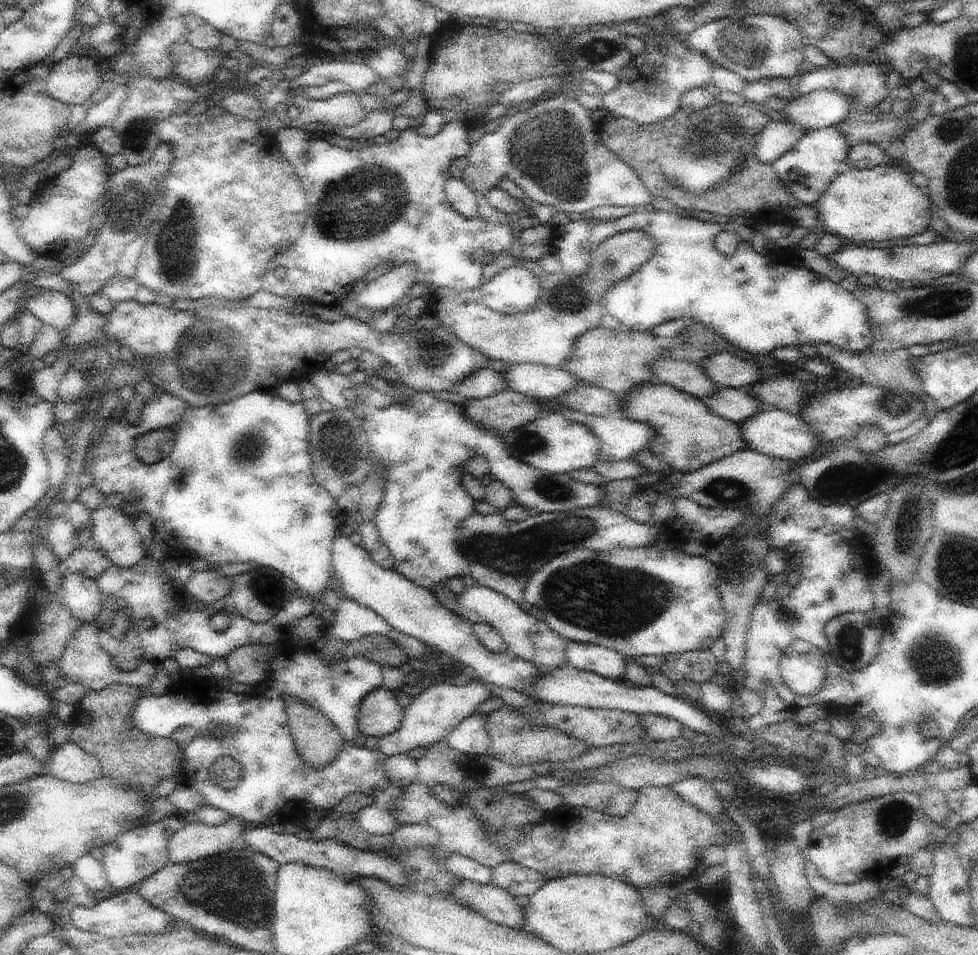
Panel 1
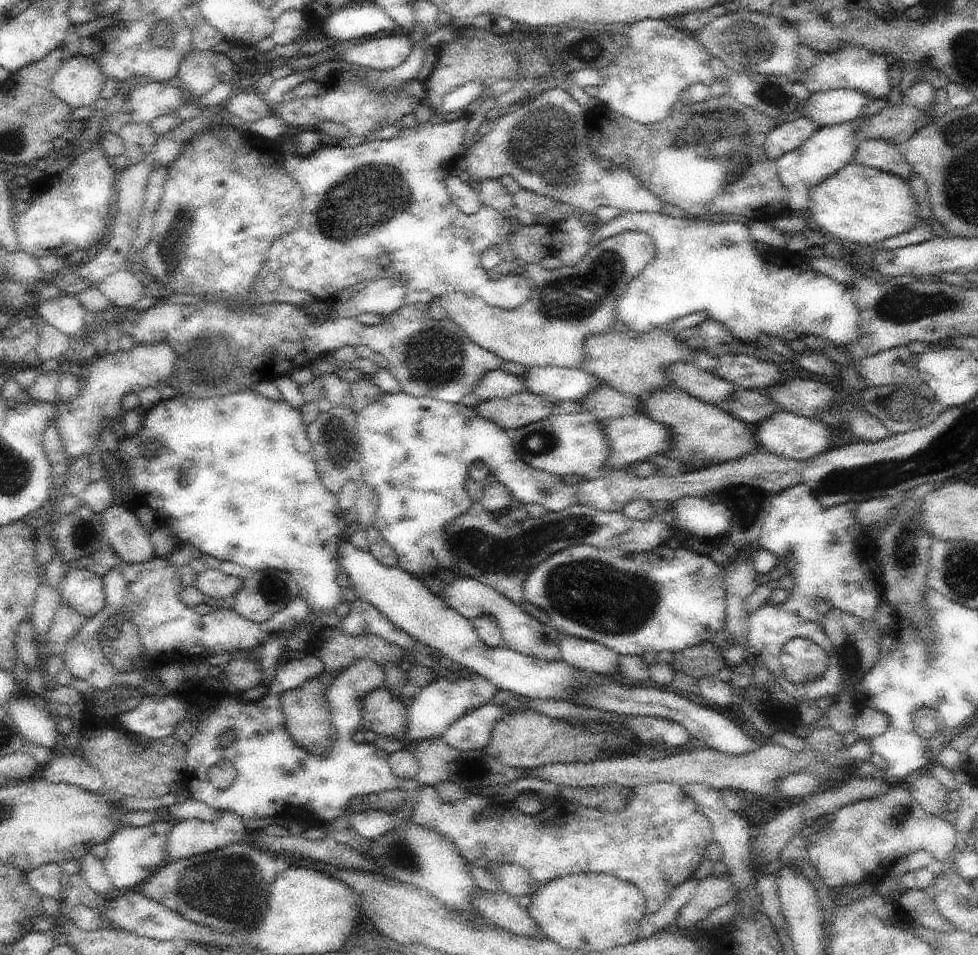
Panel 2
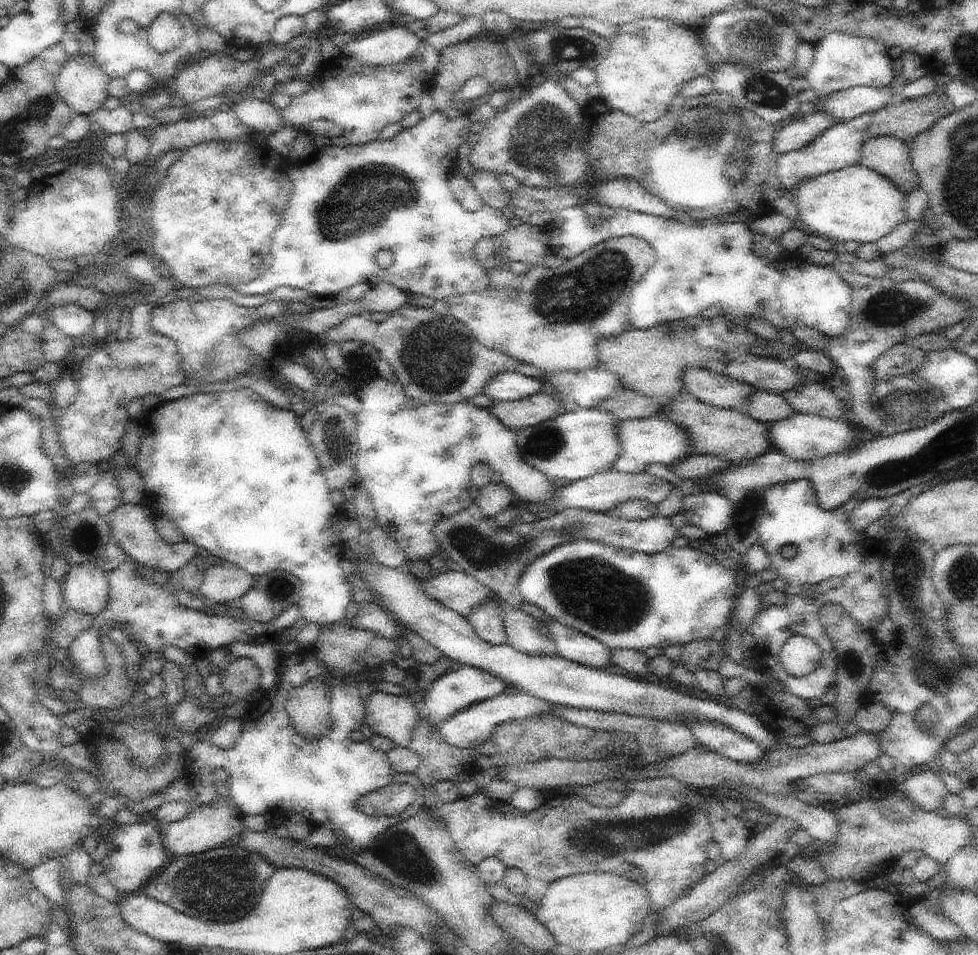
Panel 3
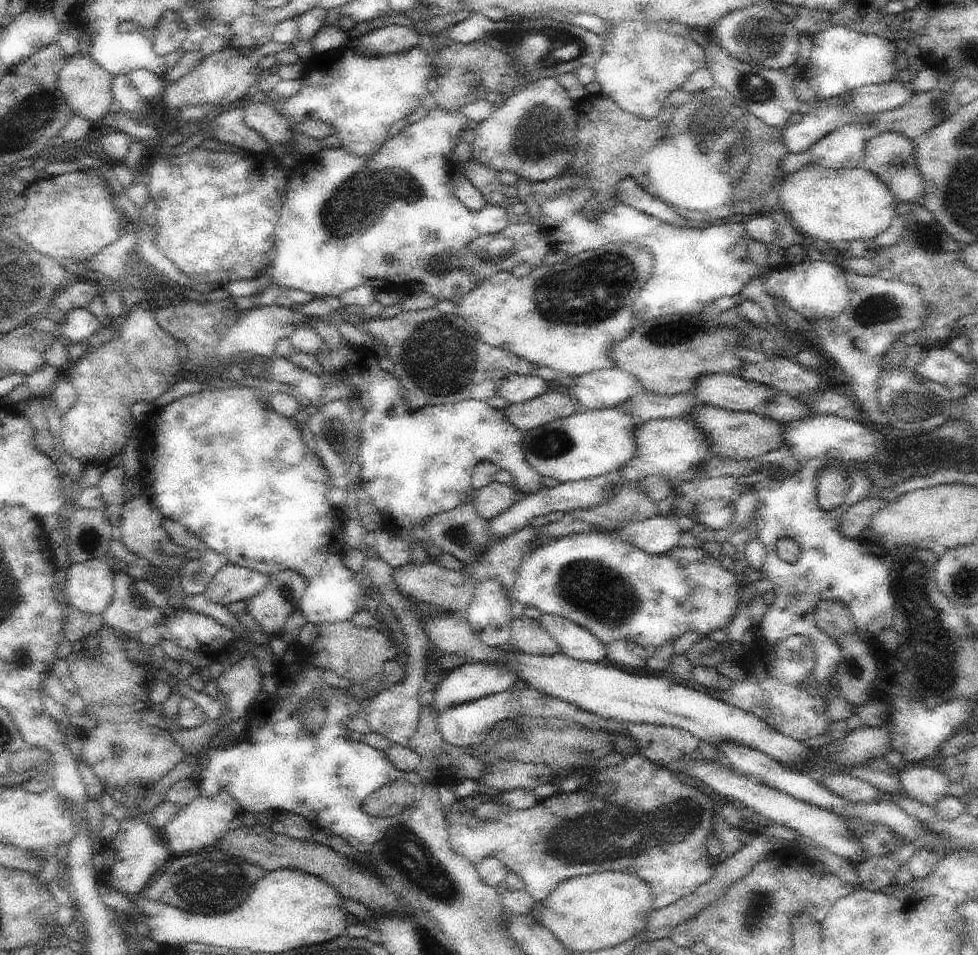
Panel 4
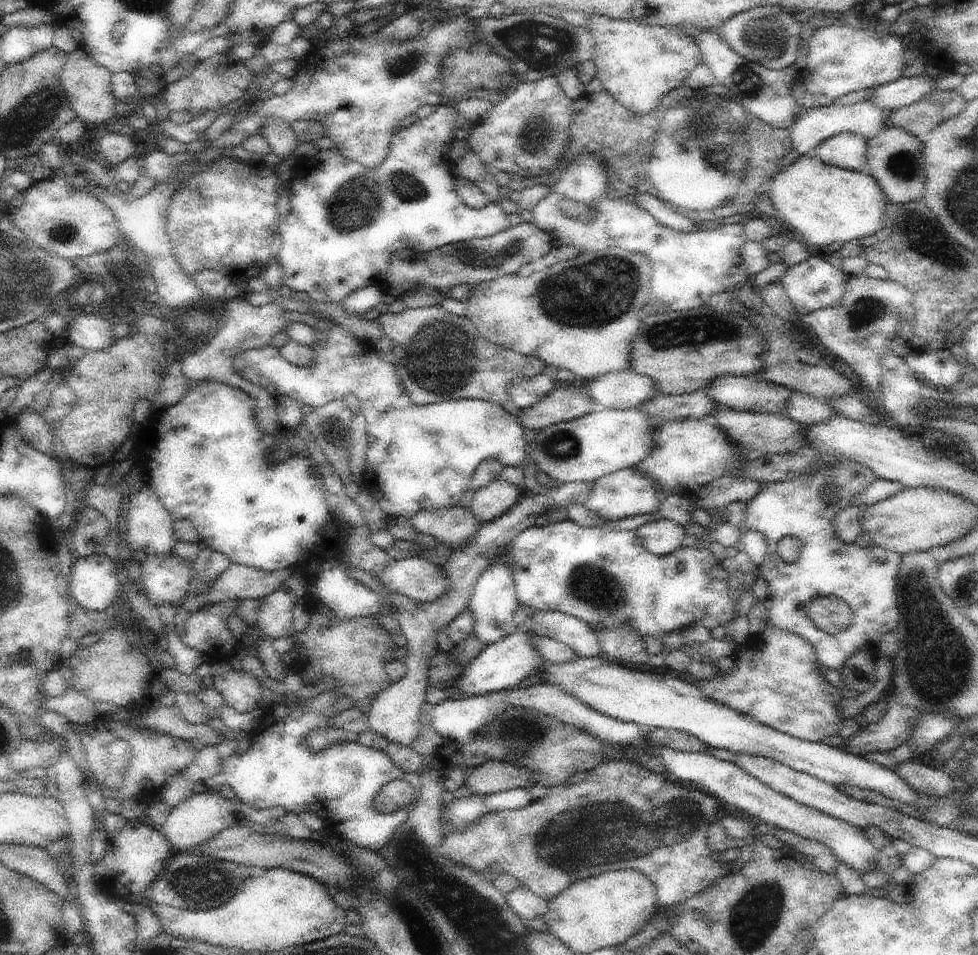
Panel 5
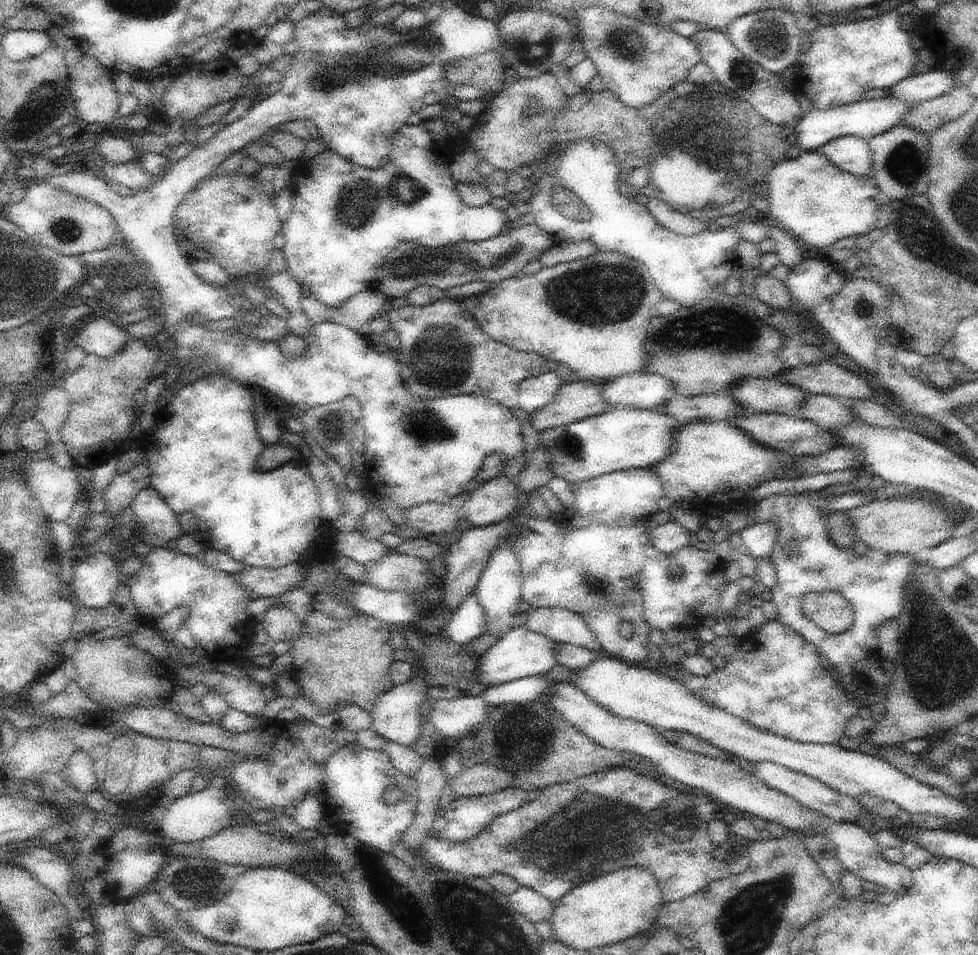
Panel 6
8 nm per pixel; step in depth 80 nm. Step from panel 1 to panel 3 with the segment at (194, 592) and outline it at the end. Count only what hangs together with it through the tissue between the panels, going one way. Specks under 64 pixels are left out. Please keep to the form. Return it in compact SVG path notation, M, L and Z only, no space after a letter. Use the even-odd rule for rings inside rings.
M210 565L203 574L199 592L212 604L238 602L253 587L255 578L240 567Z

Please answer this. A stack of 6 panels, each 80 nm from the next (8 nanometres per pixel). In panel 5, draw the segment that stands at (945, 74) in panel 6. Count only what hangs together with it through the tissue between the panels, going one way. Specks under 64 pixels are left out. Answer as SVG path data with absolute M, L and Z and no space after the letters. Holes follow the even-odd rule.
M926 75L912 76L911 78L902 76L886 86L873 88L871 100L874 100L874 104L878 104L882 108L896 111L926 98L926 94L936 90L938 79Z

